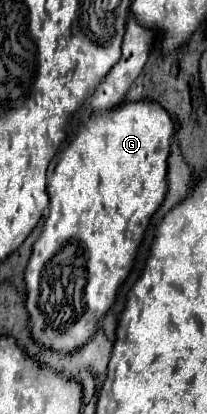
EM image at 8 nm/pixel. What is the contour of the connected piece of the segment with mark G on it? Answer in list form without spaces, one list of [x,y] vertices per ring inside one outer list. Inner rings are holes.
[[[142,100],[142,102],[124,102],[120,106],[116,106],[114,110],[106,110],[106,114],[92,114],[76,132],[76,138],[60,152],[58,156],[58,164],[54,168],[54,172],[48,176],[48,196],[50,196],[50,212],[48,218],[44,222],[44,230],[40,234],[40,238],[36,240],[34,248],[32,248],[32,256],[30,262],[26,266],[24,272],[24,280],[26,280],[26,308],[32,320],[32,336],[58,352],[74,352],[78,350],[82,344],[86,344],[90,340],[90,336],[94,334],[98,320],[110,310],[110,306],[114,304],[116,298],[116,290],[118,286],[126,280],[130,268],[132,268],[132,260],[136,256],[136,250],[142,242],[144,230],[148,228],[148,222],[152,218],[152,214],[158,210],[158,206],[164,200],[166,194],[166,160],[170,156],[170,142],[174,136],[174,122],[170,118],[170,114],[156,102],[150,100]]]

